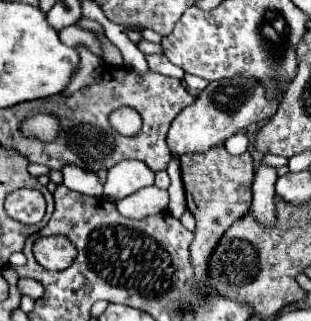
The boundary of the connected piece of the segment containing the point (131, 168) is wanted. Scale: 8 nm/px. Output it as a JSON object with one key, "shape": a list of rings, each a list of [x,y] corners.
{"shape":[[[120,161],[108,169],[104,183],[104,197],[120,201],[134,191],[154,185],[154,171],[142,161]]]}

